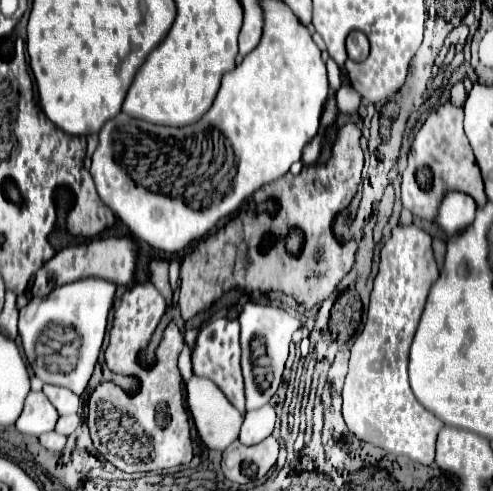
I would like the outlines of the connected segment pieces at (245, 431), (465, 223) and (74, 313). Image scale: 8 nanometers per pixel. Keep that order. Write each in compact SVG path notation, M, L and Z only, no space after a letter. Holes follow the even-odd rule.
M265 405L265 407L245 415L239 441L243 445L261 443L263 439L267 439L273 433L273 427L275 427L275 411L271 405Z
M453 191L453 193L445 195L445 199L441 201L437 225L447 235L455 235L457 231L463 231L465 227L469 227L473 223L475 211L477 211L477 203L471 195Z
M89 277L89 279L69 283L65 287L55 287L47 297L33 297L29 301L29 305L19 311L19 335L23 339L23 351L25 351L29 365L33 367L35 375L43 383L67 387L77 395L81 395L85 391L85 387L93 375L97 355L101 351L107 315L109 315L109 309L113 307L113 295L115 295L115 283L107 283L103 279ZM45 325L65 325L65 327L73 329L73 333L77 335L77 339L79 339L77 365L71 371L63 373L63 371L55 371L55 369L45 369L45 365L37 365L37 361L33 361L33 345L37 345L37 337L41 337L41 329L45 329Z

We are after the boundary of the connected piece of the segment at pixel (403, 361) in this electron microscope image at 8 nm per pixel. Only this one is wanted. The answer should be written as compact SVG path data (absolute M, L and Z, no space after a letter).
M415 225L395 227L391 239L381 249L367 321L351 347L349 373L343 385L343 419L349 431L387 453L405 455L423 465L435 461L435 441L443 423L421 407L409 387L409 347L429 287L437 277L439 269L433 259L431 235Z

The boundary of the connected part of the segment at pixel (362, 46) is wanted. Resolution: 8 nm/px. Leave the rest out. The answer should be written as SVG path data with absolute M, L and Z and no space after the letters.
M351 31L347 35L347 55L351 61L365 61L369 55L369 41L361 31Z

